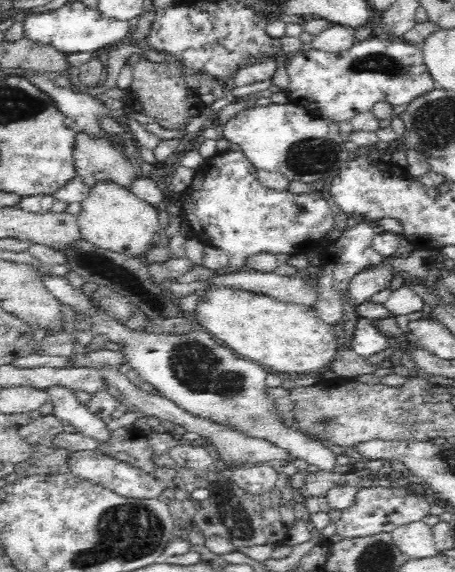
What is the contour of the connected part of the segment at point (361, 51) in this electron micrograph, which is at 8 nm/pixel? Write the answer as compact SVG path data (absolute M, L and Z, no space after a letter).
M372 35L362 41L354 42L348 50L343 50L339 53L320 52L319 50L316 51L305 47L290 57L290 59L285 63L285 68L286 72L288 72L288 80L290 80L289 87L286 89L286 92L290 97L289 102L294 103L296 106L305 108L312 116L315 116L324 122L332 122L331 125L333 125L333 127L336 126L336 122L351 122L352 118L354 118L356 114L368 112L375 102L380 101L394 105L394 113L396 113L397 116L397 114L401 113L408 106L408 103L413 101L418 95L424 94L426 91L434 90L434 81L425 65L422 50L420 50L420 48L416 48L415 44L405 42L404 40L395 40L381 36Z

